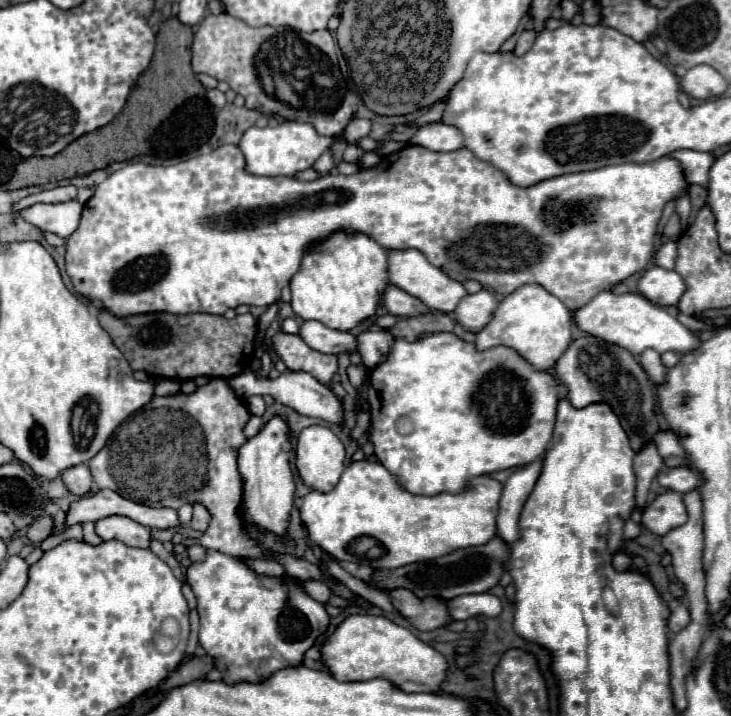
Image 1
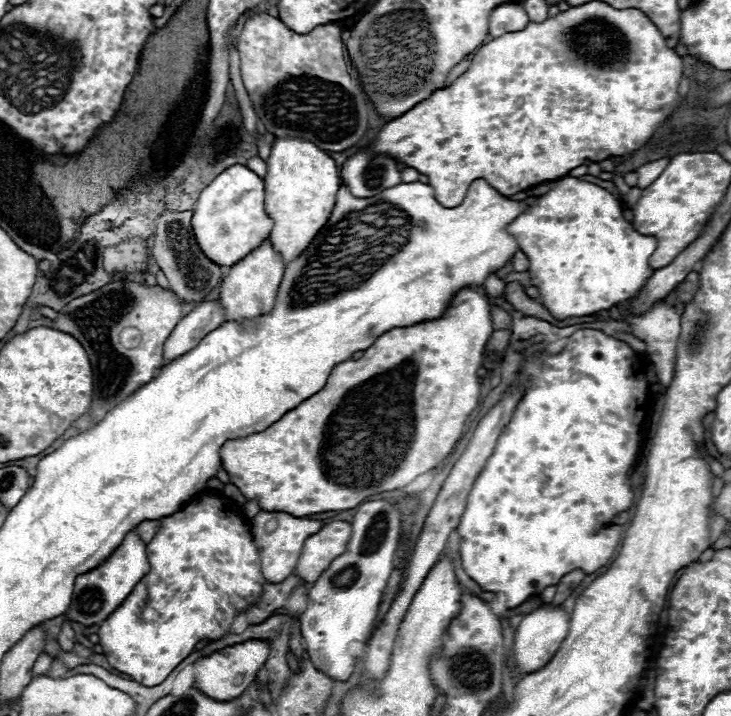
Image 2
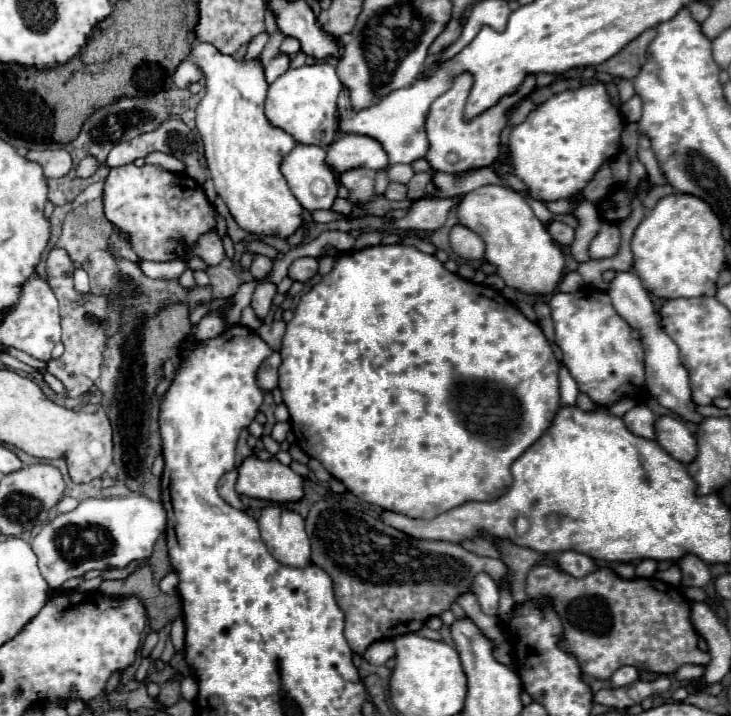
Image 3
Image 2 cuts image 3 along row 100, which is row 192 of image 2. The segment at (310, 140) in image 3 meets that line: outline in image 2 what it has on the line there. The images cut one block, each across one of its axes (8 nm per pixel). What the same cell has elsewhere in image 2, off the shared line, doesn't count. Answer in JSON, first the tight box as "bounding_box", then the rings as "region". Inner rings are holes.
{"bounding_box":[266,136,340,264],"region":[[[300,136],[276,138],[266,164],[266,212],[274,220],[270,240],[288,264],[300,256],[300,252],[304,252],[304,248],[314,240],[316,232],[320,232],[332,214],[336,192],[340,188],[340,176],[328,152]]]}

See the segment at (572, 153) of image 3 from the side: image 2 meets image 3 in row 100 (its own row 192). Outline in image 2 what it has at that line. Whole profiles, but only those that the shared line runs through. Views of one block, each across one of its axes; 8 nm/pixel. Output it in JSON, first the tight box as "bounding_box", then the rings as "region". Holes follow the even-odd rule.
{"bounding_box":[508,176,658,320],"region":[[[564,176],[554,180],[554,186],[546,194],[536,196],[528,208],[508,224],[508,232],[518,240],[520,250],[530,262],[528,274],[532,286],[540,292],[538,302],[548,308],[556,320],[592,316],[630,300],[654,272],[648,266],[648,258],[658,246],[656,238],[640,234],[628,220],[624,220],[620,200],[614,194],[580,178]]]}

